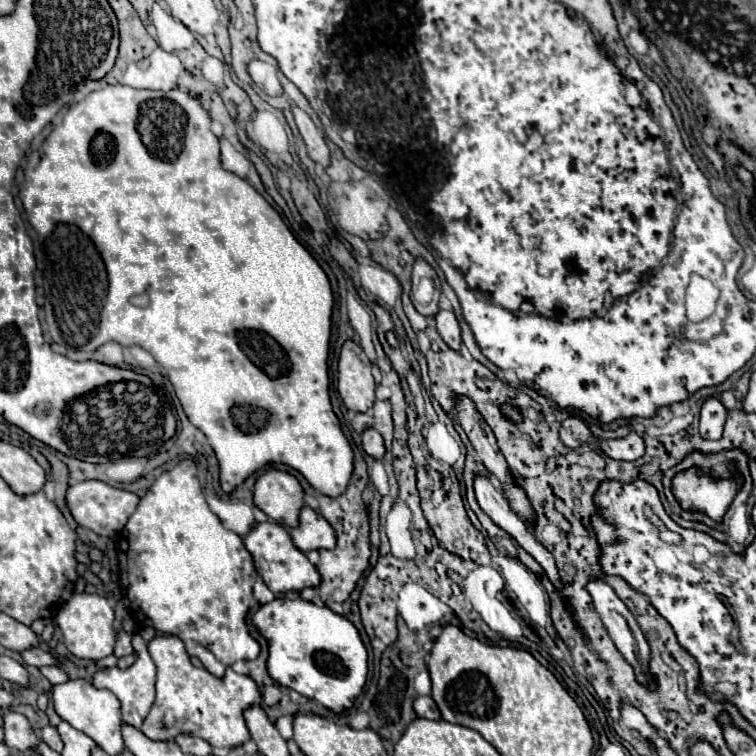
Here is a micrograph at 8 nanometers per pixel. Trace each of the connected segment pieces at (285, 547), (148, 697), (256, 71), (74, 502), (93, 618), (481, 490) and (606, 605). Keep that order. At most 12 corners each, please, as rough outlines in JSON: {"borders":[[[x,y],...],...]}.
{"borders":[[[277,522],[243,538],[271,592],[319,586],[319,572]],[[133,632],[137,660],[127,670],[103,668],[93,674],[95,688],[111,690],[123,722],[141,728],[155,700],[155,664],[147,643]],[[251,60],[247,66],[253,82],[269,96],[283,92],[277,68]],[[101,480],[69,486],[67,508],[79,526],[111,538],[139,496]],[[75,592],[57,612],[75,658],[113,652],[114,602]],[[475,476],[481,510],[509,532],[563,588],[551,552],[507,508],[487,476]],[[601,578],[587,592],[619,652],[647,680],[647,640]]]}

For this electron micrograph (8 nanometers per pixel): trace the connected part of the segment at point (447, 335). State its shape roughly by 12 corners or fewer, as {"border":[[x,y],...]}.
{"border":[[439,308],[435,326],[443,342],[461,348],[459,322],[451,310]]}

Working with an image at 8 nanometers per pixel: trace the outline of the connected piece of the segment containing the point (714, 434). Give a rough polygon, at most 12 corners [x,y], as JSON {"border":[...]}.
{"border":[[707,398],[699,414],[699,434],[721,438],[727,408]]}

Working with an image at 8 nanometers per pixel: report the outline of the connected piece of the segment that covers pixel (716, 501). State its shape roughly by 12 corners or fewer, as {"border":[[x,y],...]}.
{"border":[[701,468],[673,476],[685,512],[721,522],[741,474],[713,478]]}

